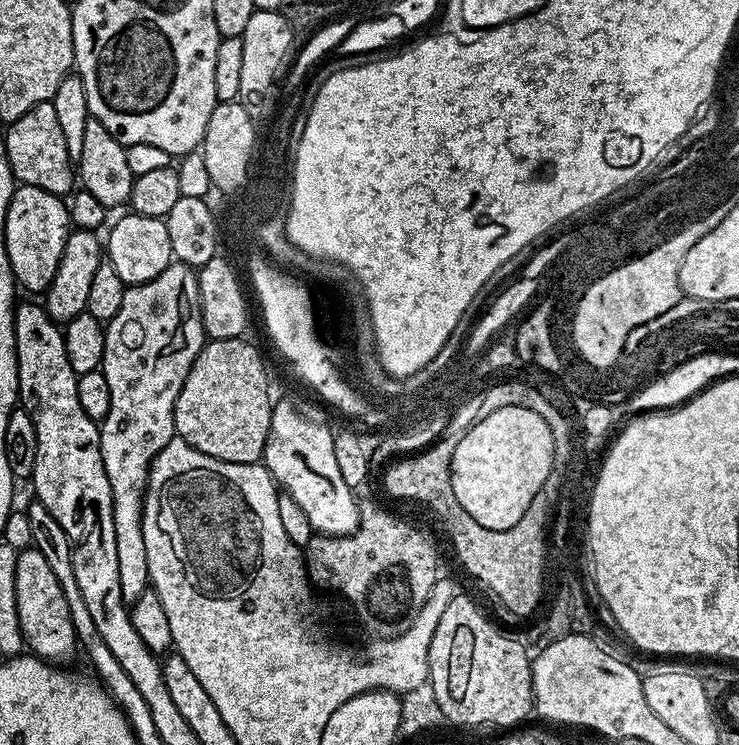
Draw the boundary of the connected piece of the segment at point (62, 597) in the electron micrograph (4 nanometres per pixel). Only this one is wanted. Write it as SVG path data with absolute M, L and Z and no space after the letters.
M34 547L19 549L14 566L14 598L17 602L18 622L23 643L31 655L49 662L64 662L78 652L74 622L70 622L70 606L66 606L66 594L46 563L46 558Z

